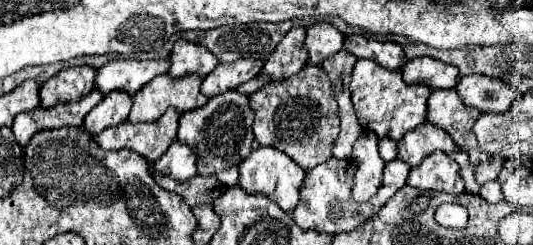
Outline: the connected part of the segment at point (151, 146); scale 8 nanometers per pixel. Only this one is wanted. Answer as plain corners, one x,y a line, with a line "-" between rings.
169,108
157,122
123,122
113,128
103,130
101,134
91,134
91,138
103,148
103,150
133,150
141,154
147,162
159,160
163,152
169,148
169,144
177,136
177,122
179,112
175,108

